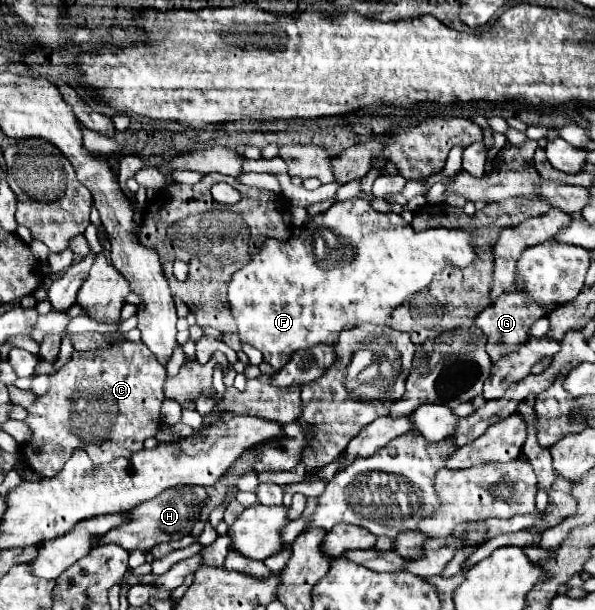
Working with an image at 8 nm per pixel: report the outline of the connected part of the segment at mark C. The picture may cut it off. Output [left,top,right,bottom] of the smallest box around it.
[23,341,165,477]

